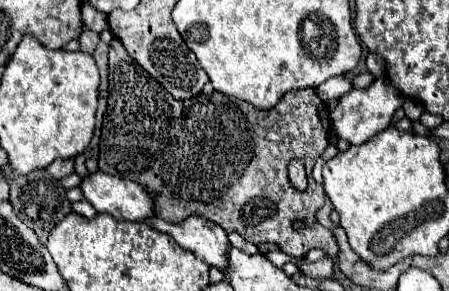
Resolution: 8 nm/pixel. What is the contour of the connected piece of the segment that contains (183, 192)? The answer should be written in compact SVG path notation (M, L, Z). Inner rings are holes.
M118 38L110 42L108 66L108 110L102 122L98 166L106 174L134 180L150 190L154 194L158 218L176 224L190 214L200 214L222 226L226 232L238 232L254 244L274 242L282 252L294 258L304 258L310 248L322 248L330 258L338 254L332 232L320 226L314 218L314 214L324 206L326 196L324 188L314 182L312 168L328 146L330 130L328 106L316 96L314 88L290 90L270 110L258 110L216 90L212 94L176 100L172 94L160 88L160 82L156 82L130 58ZM292 158L304 160L308 174L306 192L294 190L288 180L288 162ZM296 222L302 226L296 228Z

